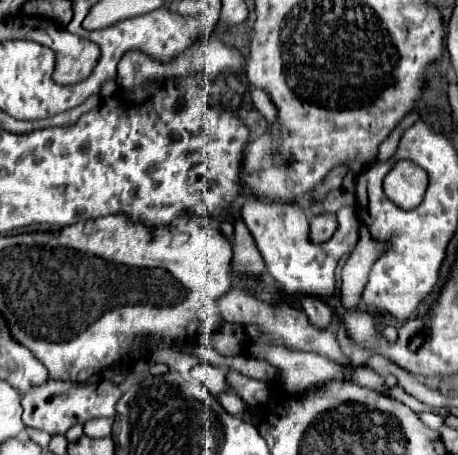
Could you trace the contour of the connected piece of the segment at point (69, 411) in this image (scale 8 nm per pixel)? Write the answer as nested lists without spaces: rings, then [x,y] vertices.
[[[47,381],[45,385],[33,387],[23,395],[23,423],[35,429],[43,429],[49,435],[67,433],[75,423],[85,423],[97,417],[115,417],[115,403],[119,401],[121,391],[109,381],[95,385],[77,385],[71,381]]]

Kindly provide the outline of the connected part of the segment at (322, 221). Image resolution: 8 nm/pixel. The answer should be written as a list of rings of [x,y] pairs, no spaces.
[[[333,213],[311,217],[311,239],[315,243],[327,241],[335,231],[337,231],[337,217]]]

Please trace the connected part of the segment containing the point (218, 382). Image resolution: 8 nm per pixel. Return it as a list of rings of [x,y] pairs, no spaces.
[[[199,363],[191,369],[191,377],[201,381],[205,385],[207,391],[211,391],[213,395],[219,395],[221,391],[225,391],[225,373],[223,369],[211,365],[211,363]]]

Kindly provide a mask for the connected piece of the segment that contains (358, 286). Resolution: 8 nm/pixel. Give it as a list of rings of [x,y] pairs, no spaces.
[[[359,223],[359,227],[361,227],[359,241],[341,269],[341,279],[343,279],[341,303],[345,307],[355,307],[361,301],[361,293],[365,289],[369,269],[371,269],[373,261],[377,257],[381,257],[383,249],[385,249],[385,245],[381,245],[379,241],[373,241],[369,229],[365,229],[363,223]]]

